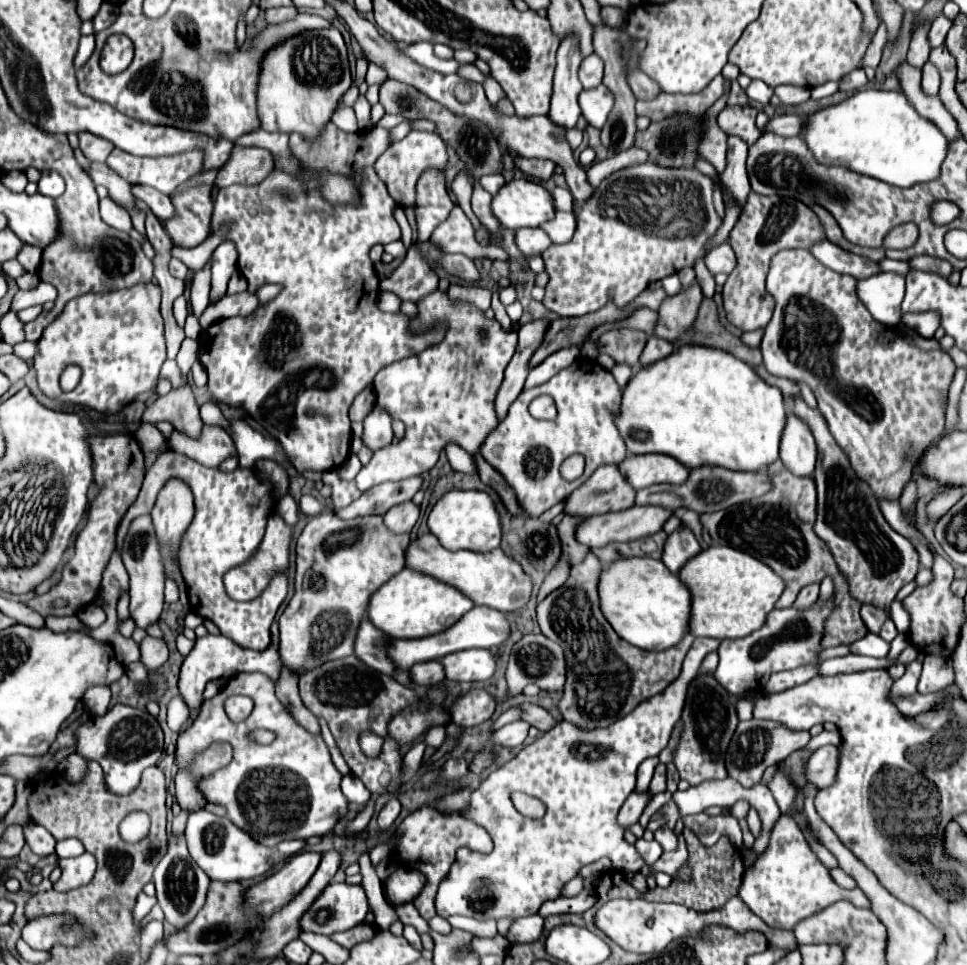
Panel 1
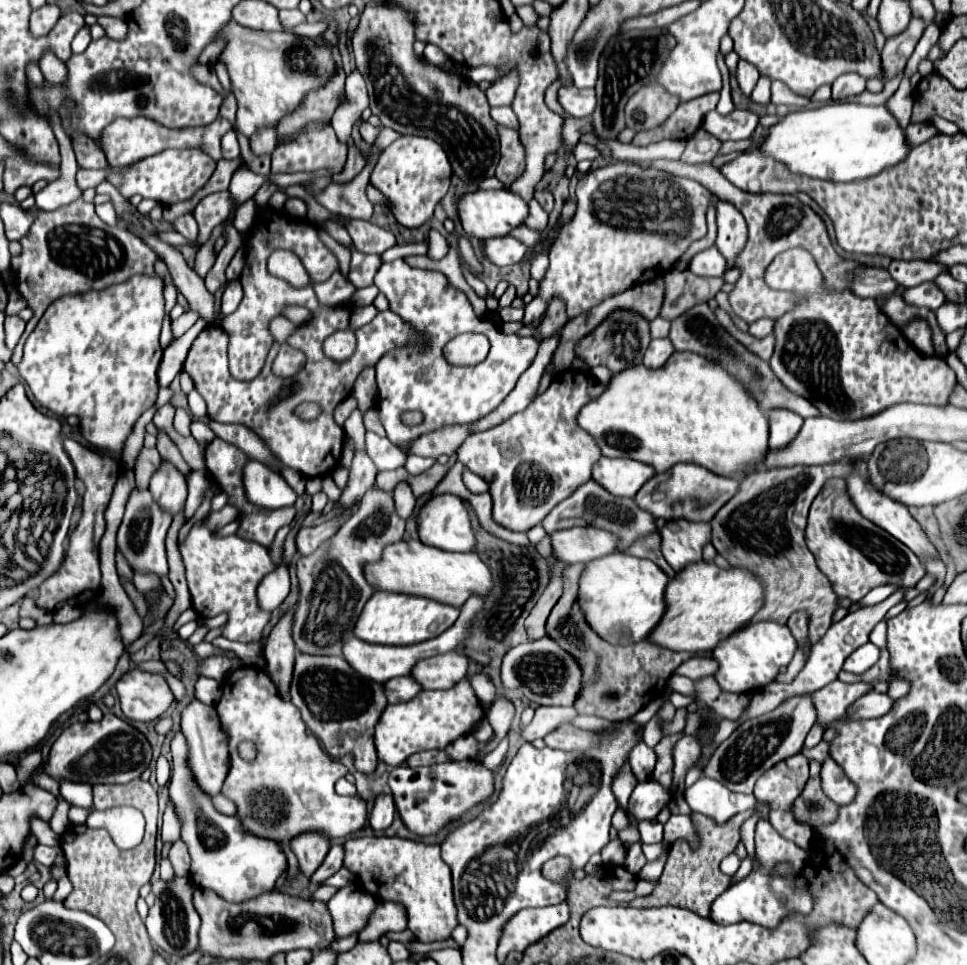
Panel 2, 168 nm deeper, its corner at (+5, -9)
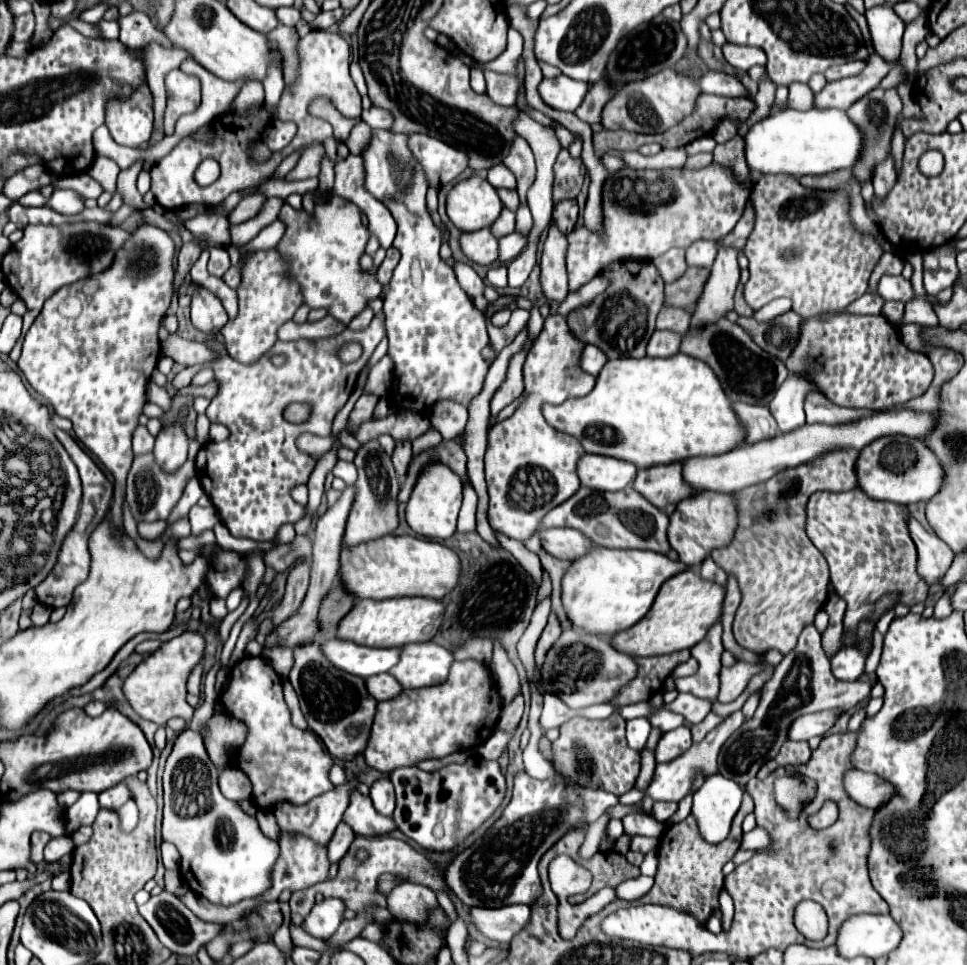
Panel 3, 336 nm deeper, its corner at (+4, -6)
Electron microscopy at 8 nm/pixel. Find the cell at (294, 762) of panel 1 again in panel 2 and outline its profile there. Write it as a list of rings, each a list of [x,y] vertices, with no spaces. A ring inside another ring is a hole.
[[[243,666],[235,670],[223,682],[223,696],[217,704],[217,714],[221,720],[221,728],[227,734],[227,746],[231,756],[231,768],[221,794],[235,804],[237,808],[235,816],[247,832],[275,842],[289,842],[305,832],[319,832],[325,834],[327,838],[343,838],[361,830],[367,814],[365,802],[357,796],[341,798],[335,792],[335,782],[337,778],[347,774],[347,768],[339,760],[333,760],[327,752],[323,752],[319,740],[313,734],[307,734],[307,726],[301,720],[301,714],[291,702],[285,702],[277,694],[265,670],[255,666]],[[243,740],[251,740],[259,748],[257,758],[253,762],[245,762],[237,754],[237,744]]]

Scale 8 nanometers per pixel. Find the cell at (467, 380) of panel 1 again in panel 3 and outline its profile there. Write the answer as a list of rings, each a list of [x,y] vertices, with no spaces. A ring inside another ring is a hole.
[[[372,129],[370,141],[360,153],[364,159],[364,189],[382,201],[398,223],[398,233],[394,239],[394,247],[400,251],[400,263],[394,269],[390,291],[384,299],[384,315],[388,329],[388,355],[394,361],[394,389],[392,397],[402,407],[418,411],[424,405],[434,405],[442,399],[454,399],[462,405],[468,405],[472,397],[476,397],[482,389],[482,381],[488,373],[488,363],[482,359],[480,351],[488,345],[486,319],[474,307],[470,297],[462,291],[456,281],[454,271],[444,263],[438,255],[440,251],[440,231],[434,225],[428,207],[426,207],[426,173],[422,173],[422,165],[410,157],[408,135],[406,133],[390,133],[388,129]]]

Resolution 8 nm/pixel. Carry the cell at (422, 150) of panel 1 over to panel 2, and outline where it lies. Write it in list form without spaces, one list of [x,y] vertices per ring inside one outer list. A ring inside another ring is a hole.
[[[401,136],[383,150],[377,166],[371,172],[371,184],[389,200],[389,210],[395,220],[407,228],[419,228],[431,216],[435,206],[449,190],[451,164],[445,150],[421,136]]]

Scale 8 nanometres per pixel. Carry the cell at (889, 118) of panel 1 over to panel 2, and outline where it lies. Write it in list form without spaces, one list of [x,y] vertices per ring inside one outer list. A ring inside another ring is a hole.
[[[857,102],[827,104],[815,110],[799,110],[787,114],[769,128],[769,136],[761,146],[775,160],[783,162],[791,172],[831,182],[853,182],[881,174],[905,162],[913,146],[905,138],[887,106],[865,106]]]

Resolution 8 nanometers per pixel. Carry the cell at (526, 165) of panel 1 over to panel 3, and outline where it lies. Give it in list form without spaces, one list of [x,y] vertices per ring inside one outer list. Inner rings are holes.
[[[560,201],[552,213],[558,229],[562,233],[570,233],[576,225],[576,219],[578,219],[578,205],[576,201]]]

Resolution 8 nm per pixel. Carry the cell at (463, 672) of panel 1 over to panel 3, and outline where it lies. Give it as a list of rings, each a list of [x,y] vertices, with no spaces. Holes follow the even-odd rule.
[[[432,641],[402,645],[400,649],[402,649],[402,661],[398,661],[394,669],[390,669],[390,675],[404,689],[428,687],[446,681],[450,665],[454,661],[448,649]]]

